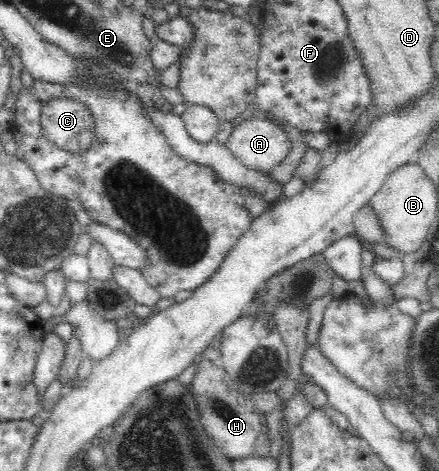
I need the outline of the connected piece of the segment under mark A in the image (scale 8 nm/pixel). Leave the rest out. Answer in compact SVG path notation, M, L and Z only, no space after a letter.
M246 114L235 122L225 145L230 149L230 153L242 163L242 166L250 170L268 173L273 166L280 164L286 158L291 147L291 140L288 133L272 118L270 120L253 118Z

